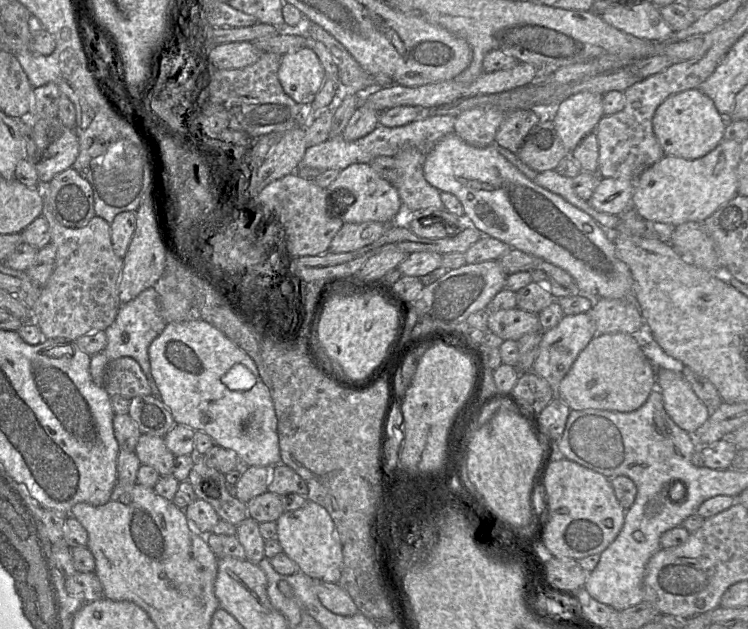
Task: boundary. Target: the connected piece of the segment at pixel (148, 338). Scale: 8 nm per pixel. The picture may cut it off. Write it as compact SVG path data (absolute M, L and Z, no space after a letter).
M153 287L142 291L131 301L122 304L115 320L105 330L107 344L103 352L109 360L115 360L120 357L129 357L135 360L151 389L151 396L161 400L161 396L151 374L148 348L151 342L164 330L166 322L161 315L161 300Z

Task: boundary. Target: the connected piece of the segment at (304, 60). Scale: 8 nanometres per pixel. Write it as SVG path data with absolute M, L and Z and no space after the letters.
M307 47L282 55L277 76L283 91L300 107L311 104L325 81L317 55Z

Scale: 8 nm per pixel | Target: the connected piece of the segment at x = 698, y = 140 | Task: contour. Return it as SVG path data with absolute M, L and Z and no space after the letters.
M690 89L669 96L655 111L652 125L654 134L666 156L695 160L714 150L724 139L727 119L716 109L714 102L699 89Z

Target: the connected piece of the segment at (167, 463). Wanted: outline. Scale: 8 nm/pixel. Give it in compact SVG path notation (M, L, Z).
M141 434L134 453L141 465L154 468L160 477L171 475L175 456L168 451L163 438Z

